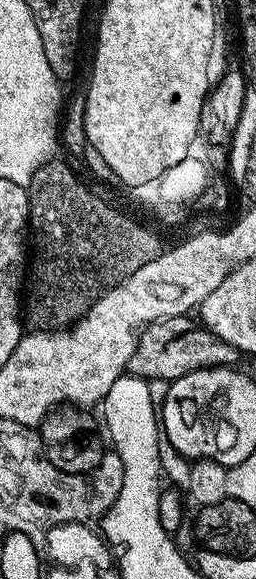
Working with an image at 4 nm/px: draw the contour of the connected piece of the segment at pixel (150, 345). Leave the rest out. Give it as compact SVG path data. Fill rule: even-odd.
M191 316L166 318L164 321L153 322L141 335L137 349L133 353L130 369L137 377L149 382L154 380L177 381L194 371L232 367L240 359L239 351L232 344L227 344L218 335L204 328L203 324L191 321Z

